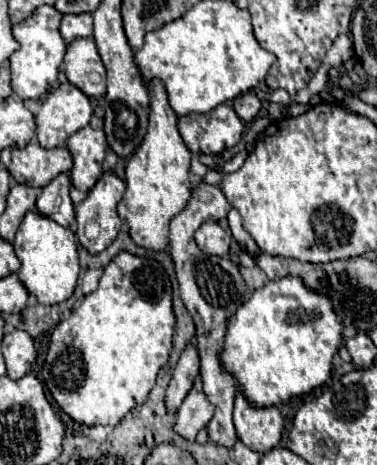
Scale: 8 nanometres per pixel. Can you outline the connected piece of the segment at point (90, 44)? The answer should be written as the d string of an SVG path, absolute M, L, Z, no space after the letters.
M74 39L64 57L66 77L90 99L100 99L106 93L106 69L96 51L96 43L88 39Z

